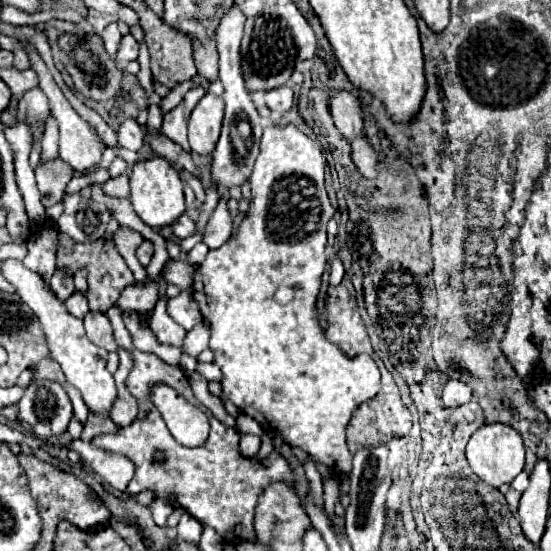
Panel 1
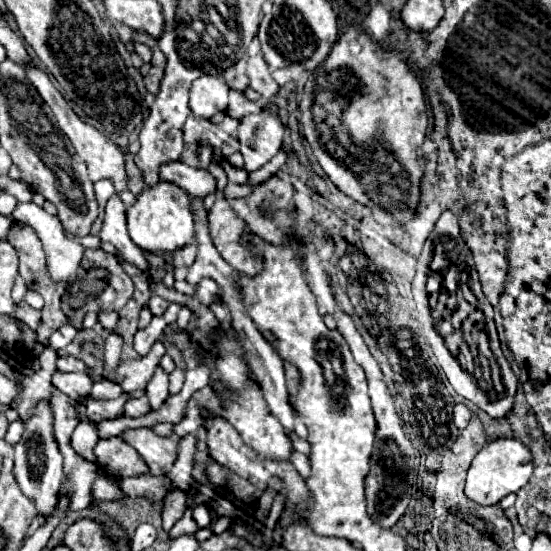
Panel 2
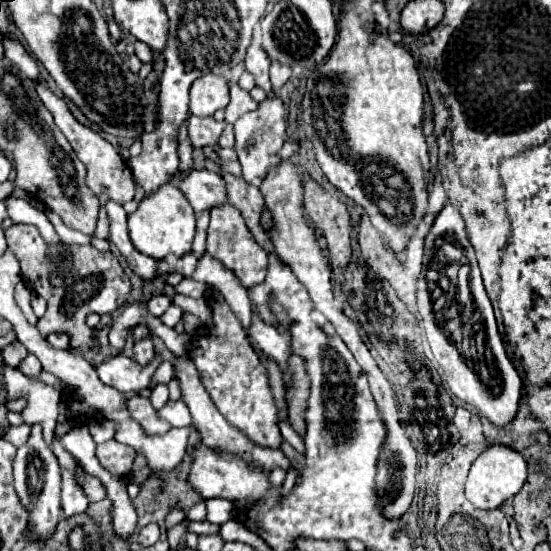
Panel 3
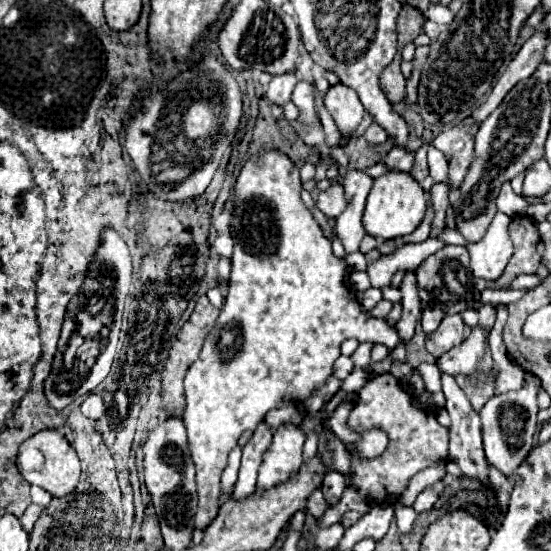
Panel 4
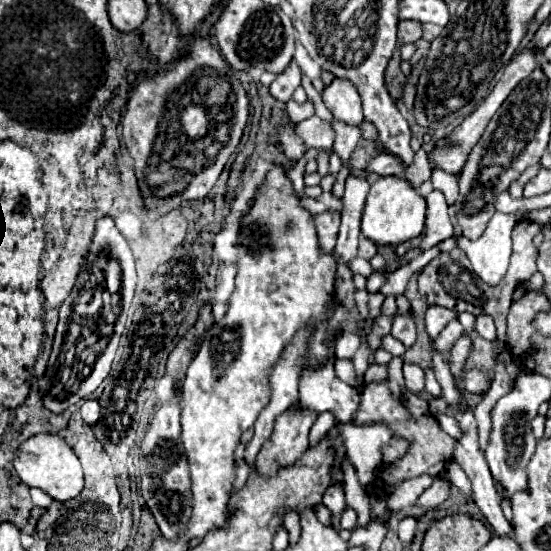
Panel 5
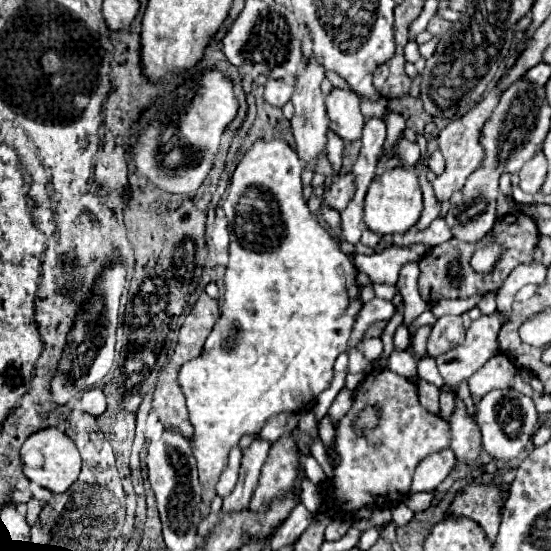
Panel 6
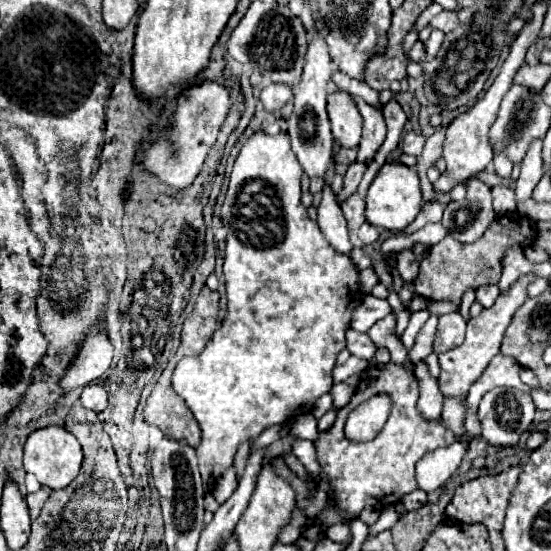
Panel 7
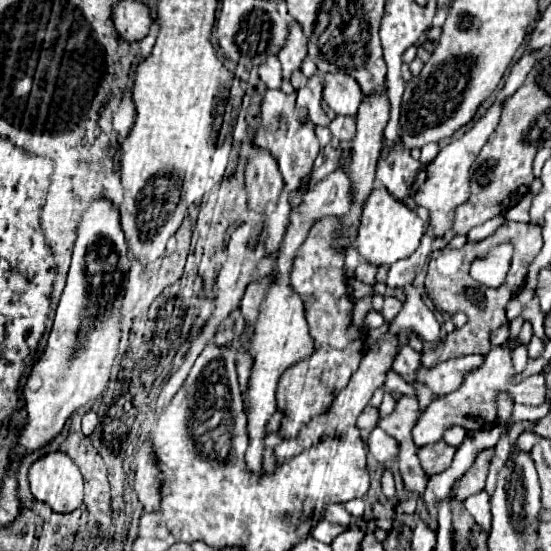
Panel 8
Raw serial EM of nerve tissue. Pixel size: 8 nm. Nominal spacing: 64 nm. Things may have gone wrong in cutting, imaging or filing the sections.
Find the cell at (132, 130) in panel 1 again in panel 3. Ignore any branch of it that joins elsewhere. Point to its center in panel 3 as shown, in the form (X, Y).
(205, 190)

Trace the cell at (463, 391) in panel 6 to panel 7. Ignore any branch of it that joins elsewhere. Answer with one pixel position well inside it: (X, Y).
(472, 425)

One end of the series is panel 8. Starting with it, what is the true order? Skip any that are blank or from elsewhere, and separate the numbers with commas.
8, 3, 2, 5, 4, 6, 7, 1

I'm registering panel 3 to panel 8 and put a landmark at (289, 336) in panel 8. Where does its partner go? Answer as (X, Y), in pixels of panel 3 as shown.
(261, 336)

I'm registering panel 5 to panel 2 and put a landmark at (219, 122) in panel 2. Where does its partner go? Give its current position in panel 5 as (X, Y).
(331, 122)

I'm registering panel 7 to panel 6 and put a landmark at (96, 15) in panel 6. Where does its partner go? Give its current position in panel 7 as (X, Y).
(96, 15)

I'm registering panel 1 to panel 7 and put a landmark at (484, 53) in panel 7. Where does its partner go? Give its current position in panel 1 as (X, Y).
(66, 53)

